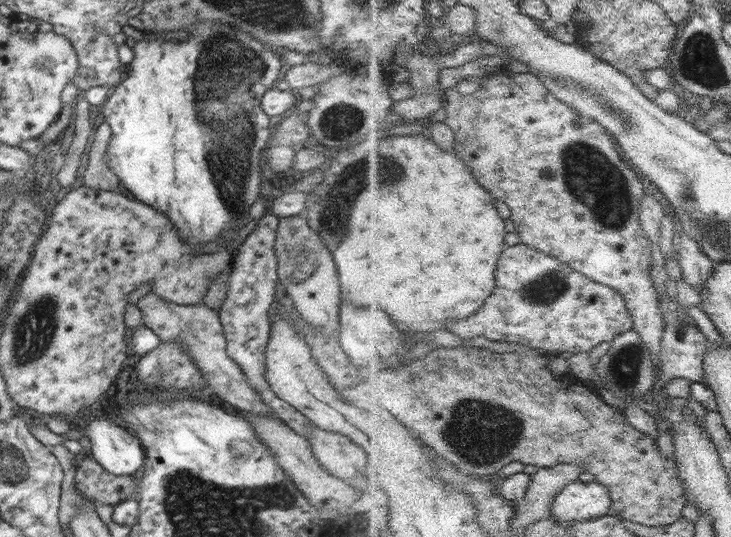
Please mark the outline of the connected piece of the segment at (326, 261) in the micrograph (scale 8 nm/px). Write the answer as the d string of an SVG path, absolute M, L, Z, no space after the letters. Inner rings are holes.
M297 216L284 217L279 219L274 248L278 261L278 281L293 300L299 315L318 331L322 331L322 334L338 334L340 282L332 252L325 245L324 238L308 226L306 219Z

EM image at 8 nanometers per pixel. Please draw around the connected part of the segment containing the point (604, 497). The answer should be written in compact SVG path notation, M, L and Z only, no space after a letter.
M576 481L556 497L553 516L559 521L588 520L602 517L612 508L613 500L608 485Z

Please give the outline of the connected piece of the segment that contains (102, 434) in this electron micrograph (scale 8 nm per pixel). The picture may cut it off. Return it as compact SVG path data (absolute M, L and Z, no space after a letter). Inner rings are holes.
M96 419L81 432L91 440L92 458L110 474L139 473L145 452L137 436L111 419Z

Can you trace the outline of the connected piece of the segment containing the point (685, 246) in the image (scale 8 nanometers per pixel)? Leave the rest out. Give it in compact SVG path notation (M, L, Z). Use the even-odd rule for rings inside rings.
M680 233L678 245L684 277L703 294L708 279L715 273L715 260L690 233Z

